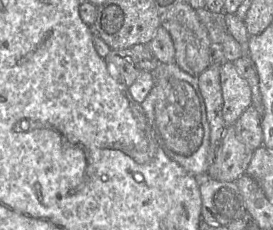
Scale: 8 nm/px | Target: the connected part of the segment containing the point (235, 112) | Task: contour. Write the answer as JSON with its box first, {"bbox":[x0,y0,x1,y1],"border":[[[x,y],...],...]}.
{"bbox":[220,61,252,126],"border":[[[229,61],[220,66],[220,84],[223,97],[222,118],[227,126],[233,125],[252,104],[251,87],[234,63]]]}

